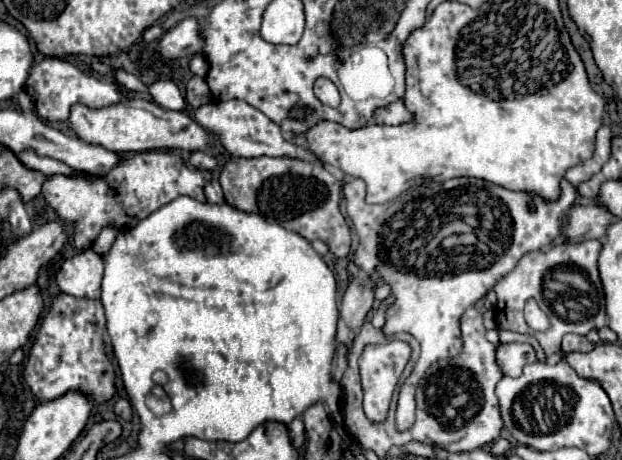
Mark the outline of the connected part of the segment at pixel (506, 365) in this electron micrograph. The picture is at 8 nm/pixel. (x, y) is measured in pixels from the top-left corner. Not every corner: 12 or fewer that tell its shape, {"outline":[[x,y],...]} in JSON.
{"outline":[[527,343],[497,347],[497,363],[507,377],[519,377],[535,361]]}

